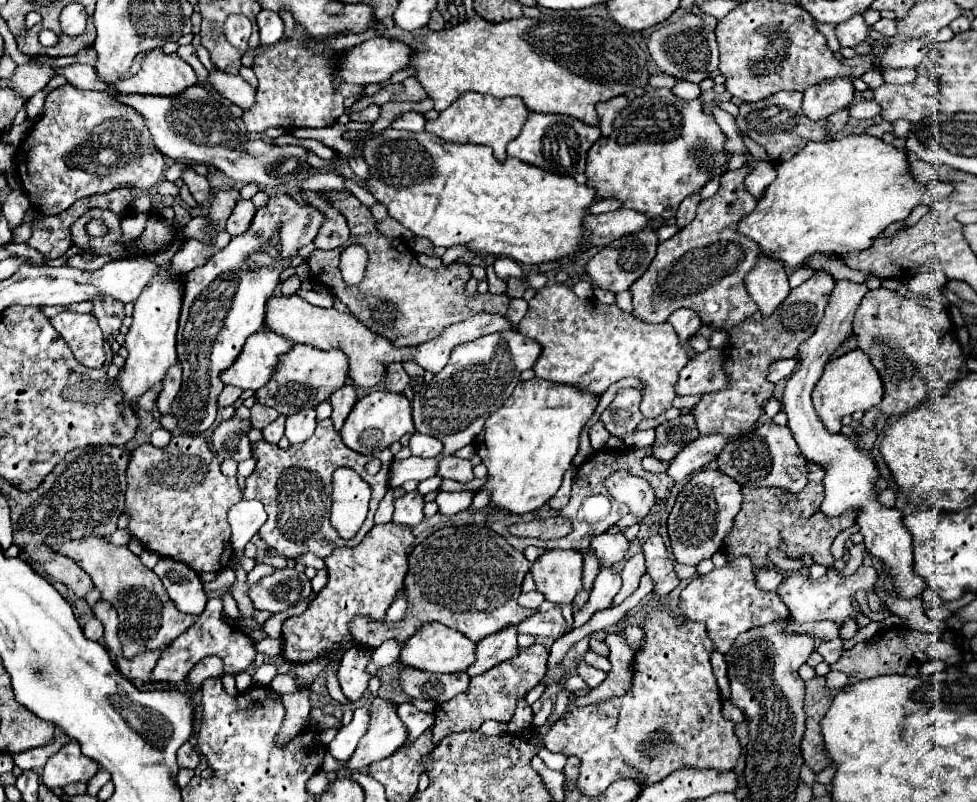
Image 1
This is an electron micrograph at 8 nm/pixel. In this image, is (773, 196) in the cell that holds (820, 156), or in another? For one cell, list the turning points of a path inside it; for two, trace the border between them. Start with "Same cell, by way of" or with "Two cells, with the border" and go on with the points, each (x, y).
Same cell, by way of (782, 179)

